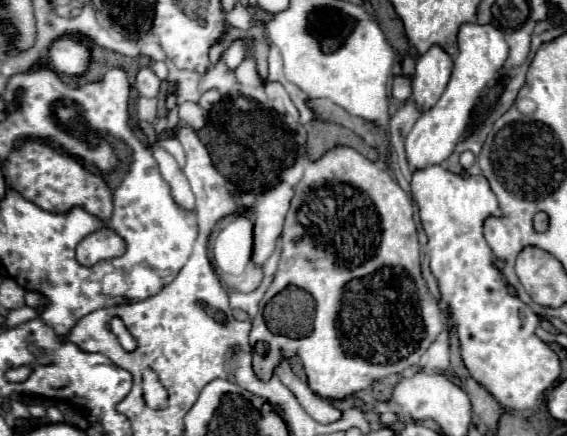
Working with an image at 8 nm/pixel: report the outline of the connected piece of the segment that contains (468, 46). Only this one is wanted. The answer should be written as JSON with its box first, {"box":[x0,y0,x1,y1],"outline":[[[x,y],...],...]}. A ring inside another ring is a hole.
{"box":[405,22,509,170],"outline":[[[469,22],[459,28],[459,56],[455,58],[451,80],[443,96],[439,98],[439,102],[431,110],[425,110],[419,116],[413,130],[405,138],[407,162],[413,170],[427,168],[431,164],[441,164],[443,160],[451,156],[461,134],[465,132],[469,124],[471,110],[479,98],[479,92],[503,68],[507,60],[507,52],[509,52],[509,46],[505,42],[505,36],[495,26],[491,24],[479,26],[475,22]]]}

